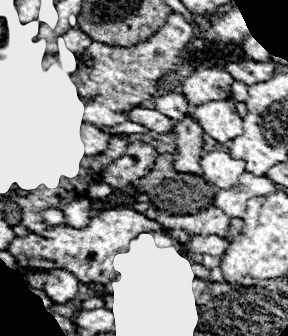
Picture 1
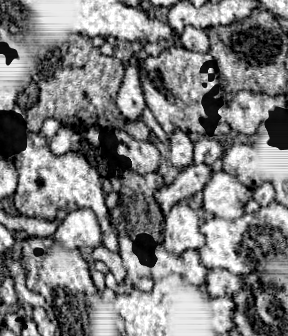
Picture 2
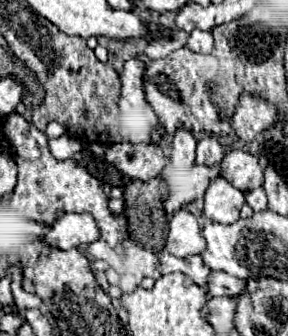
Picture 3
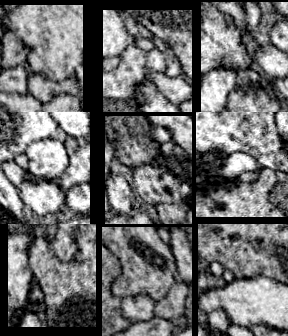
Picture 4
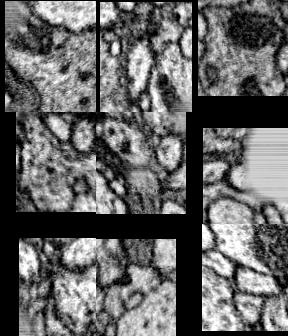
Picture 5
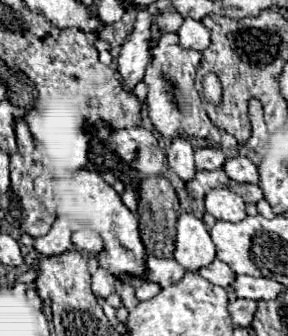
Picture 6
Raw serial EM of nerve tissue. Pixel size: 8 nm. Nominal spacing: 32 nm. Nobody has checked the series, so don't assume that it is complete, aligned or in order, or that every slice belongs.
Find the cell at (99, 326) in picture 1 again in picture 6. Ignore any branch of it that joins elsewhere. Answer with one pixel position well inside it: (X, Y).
(3, 247)

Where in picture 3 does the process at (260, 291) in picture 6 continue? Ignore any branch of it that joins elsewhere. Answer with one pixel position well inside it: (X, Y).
(222, 284)

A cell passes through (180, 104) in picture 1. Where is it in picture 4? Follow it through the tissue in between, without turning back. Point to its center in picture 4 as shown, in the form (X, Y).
(79, 198)

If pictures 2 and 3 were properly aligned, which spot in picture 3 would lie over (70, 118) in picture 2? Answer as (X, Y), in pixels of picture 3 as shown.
(72, 125)

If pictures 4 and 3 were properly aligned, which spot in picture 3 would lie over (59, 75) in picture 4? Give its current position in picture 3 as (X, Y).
(178, 277)

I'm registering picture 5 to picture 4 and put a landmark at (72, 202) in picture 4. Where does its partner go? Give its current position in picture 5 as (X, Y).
(220, 167)

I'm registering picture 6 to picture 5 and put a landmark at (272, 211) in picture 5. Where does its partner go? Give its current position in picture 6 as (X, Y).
(263, 201)

